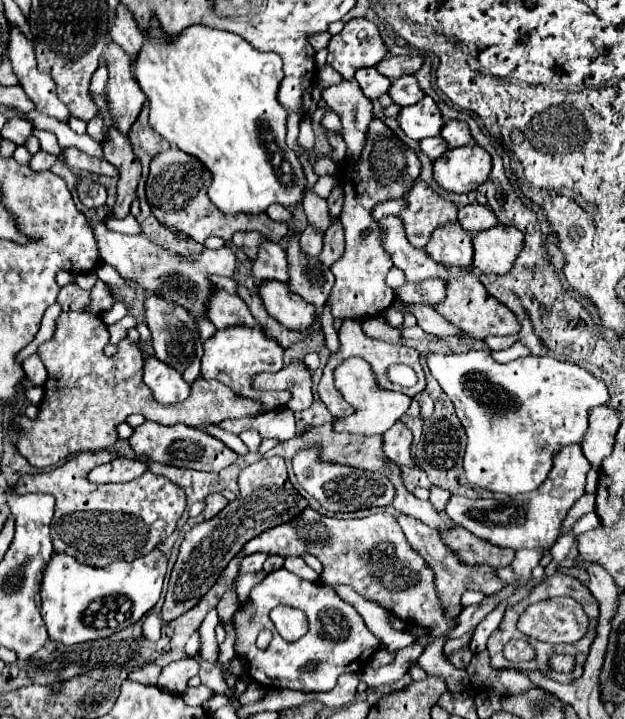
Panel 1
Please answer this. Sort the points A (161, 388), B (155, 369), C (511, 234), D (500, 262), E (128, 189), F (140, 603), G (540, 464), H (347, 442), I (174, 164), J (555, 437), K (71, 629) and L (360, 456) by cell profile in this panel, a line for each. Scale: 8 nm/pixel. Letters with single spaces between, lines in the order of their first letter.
A B
C D
E
F K
G J
H L
I

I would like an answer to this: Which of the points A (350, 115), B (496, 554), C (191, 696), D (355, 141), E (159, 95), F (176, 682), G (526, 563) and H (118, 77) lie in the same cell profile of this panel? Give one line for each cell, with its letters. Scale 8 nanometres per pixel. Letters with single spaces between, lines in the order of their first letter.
A D
B
C
E
F
G
H

